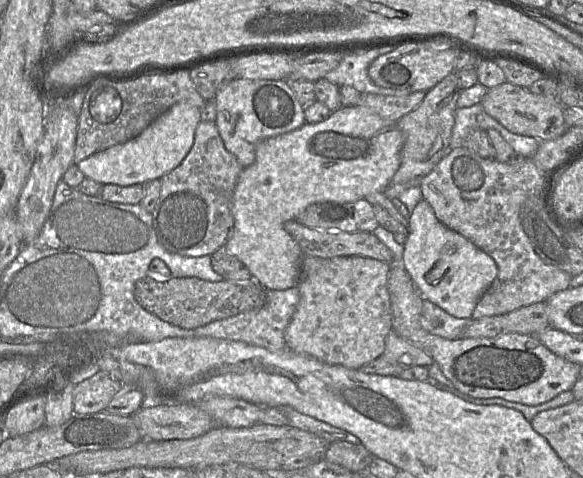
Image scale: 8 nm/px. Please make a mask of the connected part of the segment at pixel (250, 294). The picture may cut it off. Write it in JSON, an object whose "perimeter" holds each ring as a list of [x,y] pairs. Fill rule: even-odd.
{"perimeter":[[[148,274],[136,282],[134,297],[142,308],[160,319],[183,329],[195,329],[262,307],[266,302],[266,291],[255,280],[209,282],[196,277],[158,279]]]}

